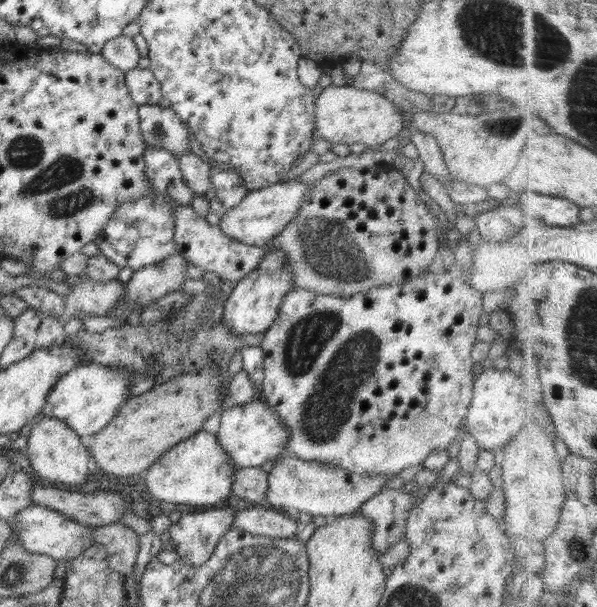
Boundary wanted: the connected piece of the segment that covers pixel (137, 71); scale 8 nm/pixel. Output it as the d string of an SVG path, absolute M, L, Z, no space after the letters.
M136 66L134 69L125 72L125 83L134 103L141 105L158 104L162 96L162 89L155 75L149 68L141 69Z

